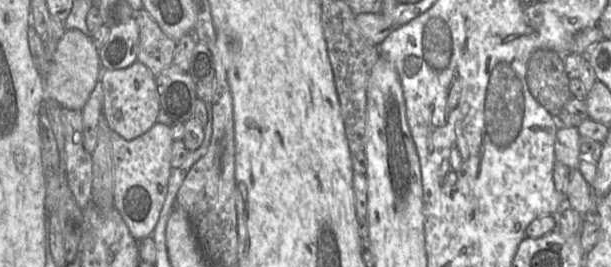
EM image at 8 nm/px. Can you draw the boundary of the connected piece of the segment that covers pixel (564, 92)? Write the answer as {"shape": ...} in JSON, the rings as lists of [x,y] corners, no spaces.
{"shape":[[[536,49],[527,64],[526,81],[530,93],[553,117],[557,117],[565,103],[573,97],[569,89],[570,79],[564,69],[566,56],[549,49]]]}

